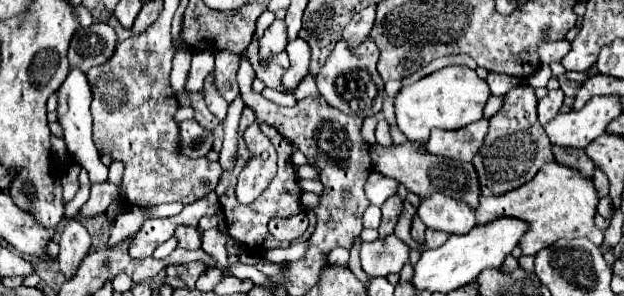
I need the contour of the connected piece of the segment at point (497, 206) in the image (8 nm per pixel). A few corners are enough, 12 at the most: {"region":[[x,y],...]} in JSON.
{"region":[[559,163],[481,197],[477,225],[519,217],[523,255],[595,227],[593,181]]}

